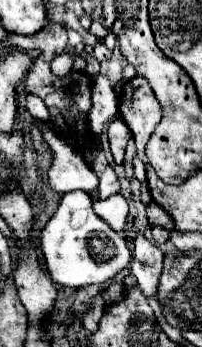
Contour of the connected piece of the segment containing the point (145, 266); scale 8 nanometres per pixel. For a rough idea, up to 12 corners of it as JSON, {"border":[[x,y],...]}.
{"border":[[134,239],[130,271],[146,297],[158,297],[164,253]]}

